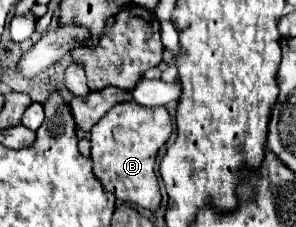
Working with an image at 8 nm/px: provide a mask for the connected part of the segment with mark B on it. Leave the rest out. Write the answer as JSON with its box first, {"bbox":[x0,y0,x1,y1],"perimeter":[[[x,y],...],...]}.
{"bbox":[91,102,171,210],"perimeter":[[[137,102],[115,104],[99,124],[91,128],[91,158],[93,174],[99,178],[105,192],[115,194],[119,202],[131,202],[147,210],[157,210],[161,204],[159,182],[155,176],[155,158],[159,148],[171,136],[171,116],[165,106],[141,106]]]}

